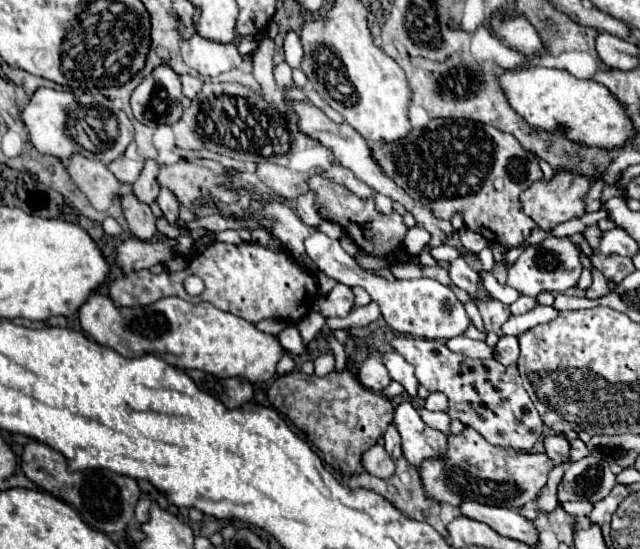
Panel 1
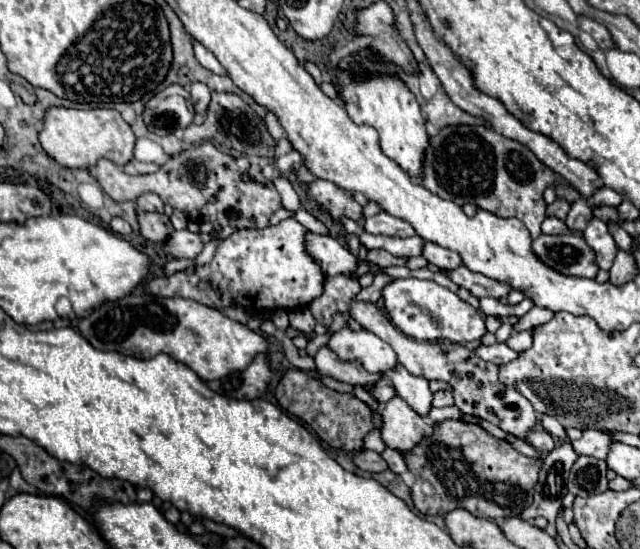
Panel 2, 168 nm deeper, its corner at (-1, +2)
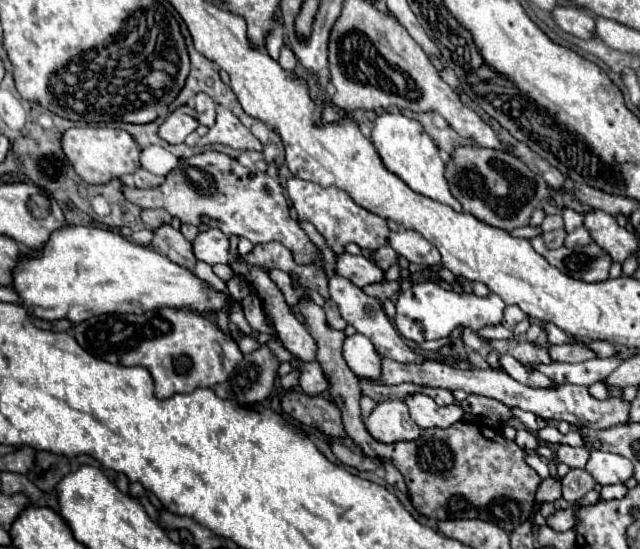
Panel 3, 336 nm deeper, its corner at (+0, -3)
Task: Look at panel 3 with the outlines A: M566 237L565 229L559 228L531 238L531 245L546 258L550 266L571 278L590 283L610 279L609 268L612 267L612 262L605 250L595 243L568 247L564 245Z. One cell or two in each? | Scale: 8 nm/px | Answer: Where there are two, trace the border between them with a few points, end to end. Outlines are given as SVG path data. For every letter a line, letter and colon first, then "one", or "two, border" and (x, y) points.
A: two, border (542, 236), (544, 243), (551, 248), (564, 245)

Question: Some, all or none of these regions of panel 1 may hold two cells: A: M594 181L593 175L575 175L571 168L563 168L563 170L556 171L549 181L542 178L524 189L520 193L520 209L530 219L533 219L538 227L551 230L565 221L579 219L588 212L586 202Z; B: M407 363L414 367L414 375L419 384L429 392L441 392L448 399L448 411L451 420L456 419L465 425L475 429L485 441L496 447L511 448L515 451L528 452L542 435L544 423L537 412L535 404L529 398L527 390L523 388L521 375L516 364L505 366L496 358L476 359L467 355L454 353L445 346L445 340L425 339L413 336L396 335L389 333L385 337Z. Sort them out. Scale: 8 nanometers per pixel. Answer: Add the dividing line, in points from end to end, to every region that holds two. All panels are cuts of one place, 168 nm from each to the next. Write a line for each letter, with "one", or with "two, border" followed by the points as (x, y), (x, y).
A: one
B: one

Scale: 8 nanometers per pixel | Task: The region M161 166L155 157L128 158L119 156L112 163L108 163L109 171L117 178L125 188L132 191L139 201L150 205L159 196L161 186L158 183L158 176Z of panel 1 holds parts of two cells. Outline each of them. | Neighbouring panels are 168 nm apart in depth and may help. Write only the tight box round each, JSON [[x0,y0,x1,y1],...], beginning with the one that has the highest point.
[[107,156,144,188],[128,156,162,205]]

